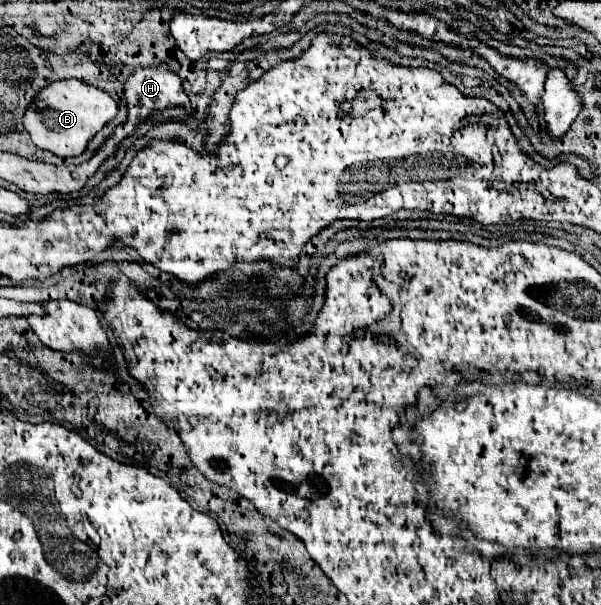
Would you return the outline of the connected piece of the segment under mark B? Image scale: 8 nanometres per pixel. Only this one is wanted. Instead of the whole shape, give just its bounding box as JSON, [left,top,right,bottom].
[25,80,119,158]

